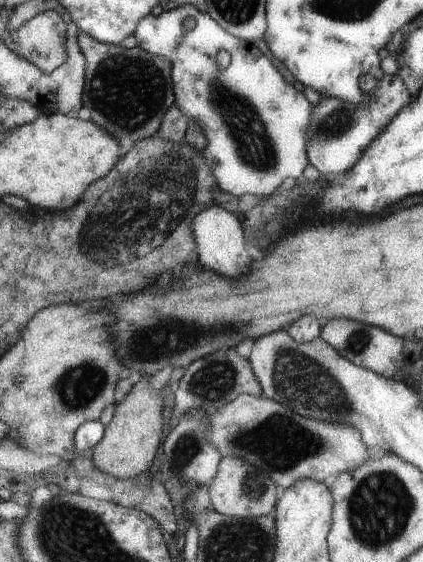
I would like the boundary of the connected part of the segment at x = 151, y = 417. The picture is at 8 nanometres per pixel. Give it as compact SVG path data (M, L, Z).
M140 375L124 399L115 404L110 422L103 429L102 439L91 447L91 460L96 469L120 479L133 478L138 476L138 473L148 473L146 469L149 469L150 461L157 455L156 449L162 439L160 435L162 397L150 389L153 375Z

